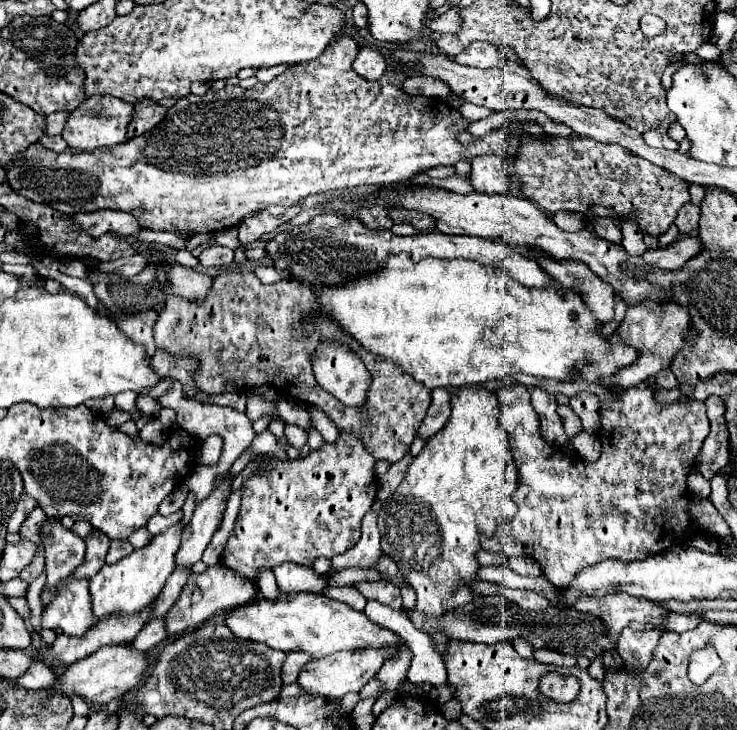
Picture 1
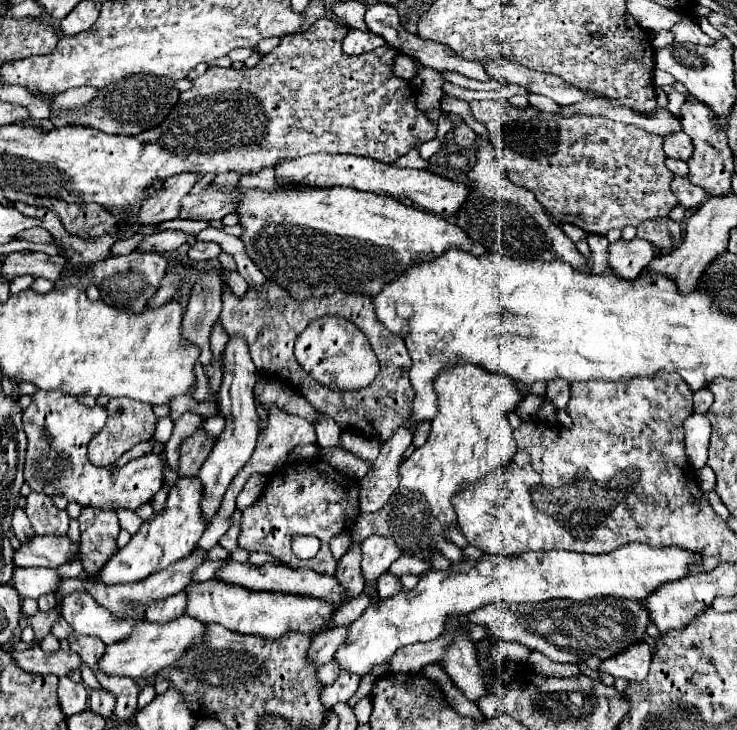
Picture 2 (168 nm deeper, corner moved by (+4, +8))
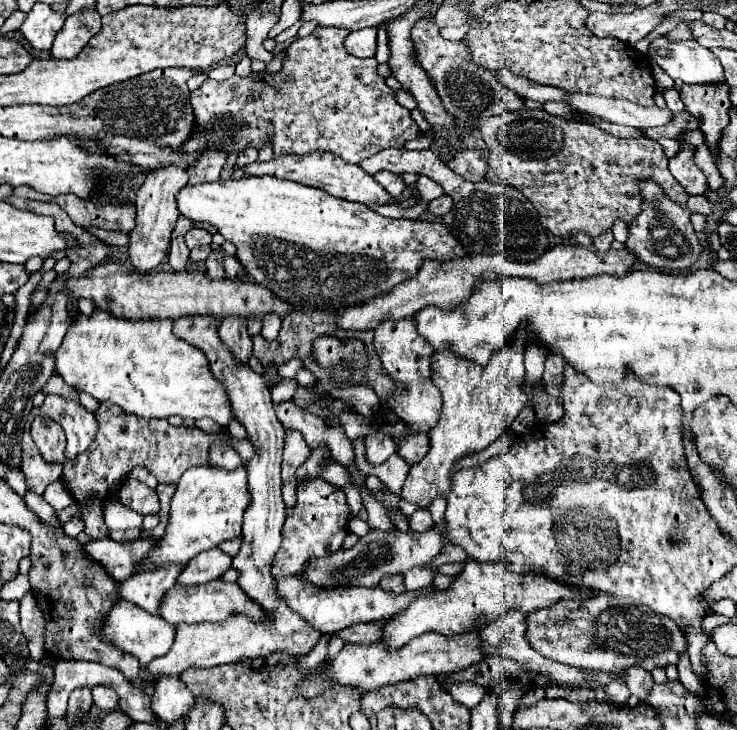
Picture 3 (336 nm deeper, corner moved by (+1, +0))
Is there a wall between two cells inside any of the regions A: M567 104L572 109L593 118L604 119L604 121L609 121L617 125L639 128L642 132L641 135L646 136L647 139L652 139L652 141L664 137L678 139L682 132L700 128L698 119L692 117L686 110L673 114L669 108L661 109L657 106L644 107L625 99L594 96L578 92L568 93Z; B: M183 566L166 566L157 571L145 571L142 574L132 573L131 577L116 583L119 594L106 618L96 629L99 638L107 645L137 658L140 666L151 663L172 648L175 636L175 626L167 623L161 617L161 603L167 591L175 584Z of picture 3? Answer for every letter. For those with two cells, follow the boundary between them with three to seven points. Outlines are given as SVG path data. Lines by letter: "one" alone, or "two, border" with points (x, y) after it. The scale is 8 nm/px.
A: two, border (672, 113), (665, 124), (642, 127), (640, 129)
B: two, border (119, 598), (134, 602), (152, 614), (160, 616)

